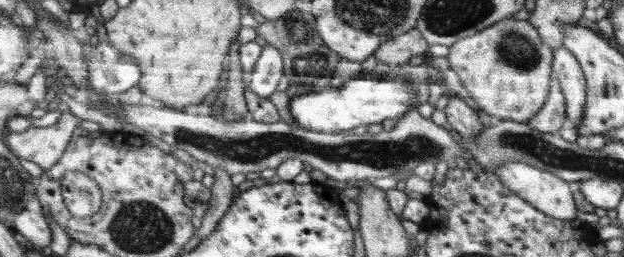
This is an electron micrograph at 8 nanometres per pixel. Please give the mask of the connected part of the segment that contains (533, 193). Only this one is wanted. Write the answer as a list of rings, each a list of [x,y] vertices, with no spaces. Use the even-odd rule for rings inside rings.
[[[506,162],[506,165],[498,166],[498,169],[494,170],[493,173],[498,176],[503,184],[509,187],[509,190],[525,199],[538,211],[542,211],[553,218],[575,220],[575,202],[573,202],[569,184],[565,179],[558,178],[557,175],[550,174],[549,171],[539,170],[538,167],[523,162]]]

